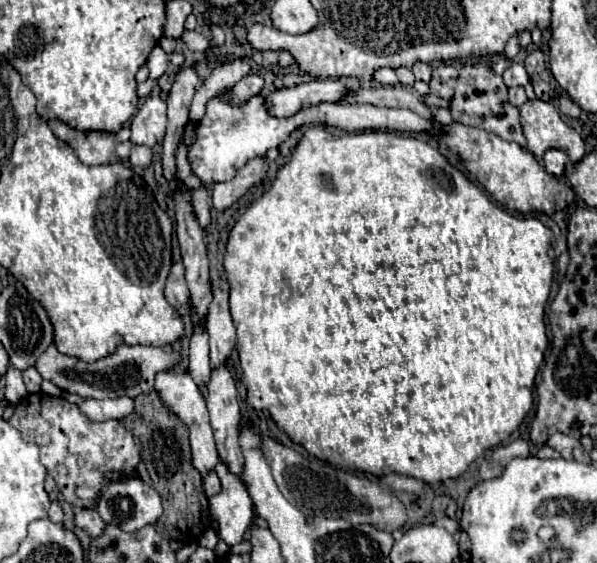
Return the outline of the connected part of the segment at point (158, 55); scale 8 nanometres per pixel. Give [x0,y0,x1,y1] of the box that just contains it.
[147,45,169,79]

